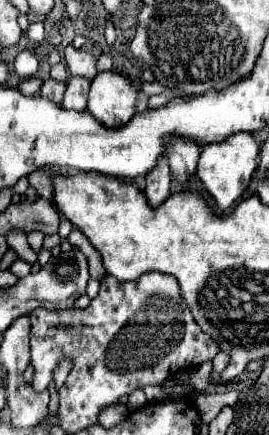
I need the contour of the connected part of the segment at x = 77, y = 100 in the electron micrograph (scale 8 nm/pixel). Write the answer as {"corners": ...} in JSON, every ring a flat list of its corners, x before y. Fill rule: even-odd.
{"corners":[[72,76,68,80,68,88,66,88,62,106,68,108,68,110,84,112,86,110,86,100,88,100,88,88,90,88,90,80,88,78]]}

